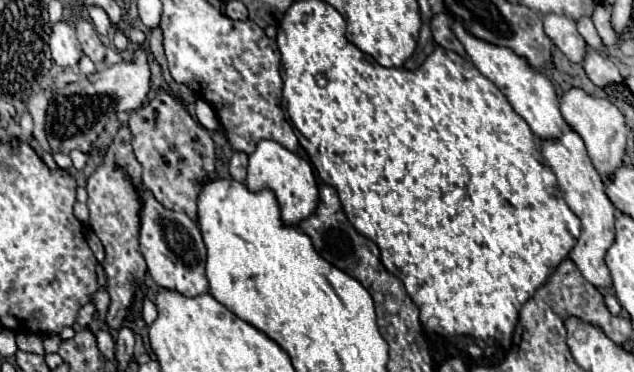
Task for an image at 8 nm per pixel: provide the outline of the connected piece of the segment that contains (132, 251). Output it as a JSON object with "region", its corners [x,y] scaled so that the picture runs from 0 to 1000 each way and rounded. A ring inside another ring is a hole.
{"region":[[[191,339],[181,371],[175,376],[162,435],[156,452],[137,478],[137,554],[140,554],[140,602],[159,656],[166,661],[166,704],[162,726],[169,737],[172,758],[172,790],[175,790],[175,817],[166,849],[166,871],[175,887],[188,887],[194,871],[194,855],[200,844],[200,828],[207,823],[213,774],[227,761],[232,715],[229,694],[219,672],[219,570],[226,559],[222,543],[222,516],[216,500],[222,500],[222,441],[216,435],[210,398],[207,398],[207,349],[203,339]],[[197,462],[207,473],[207,484],[216,495],[210,500]]]}

